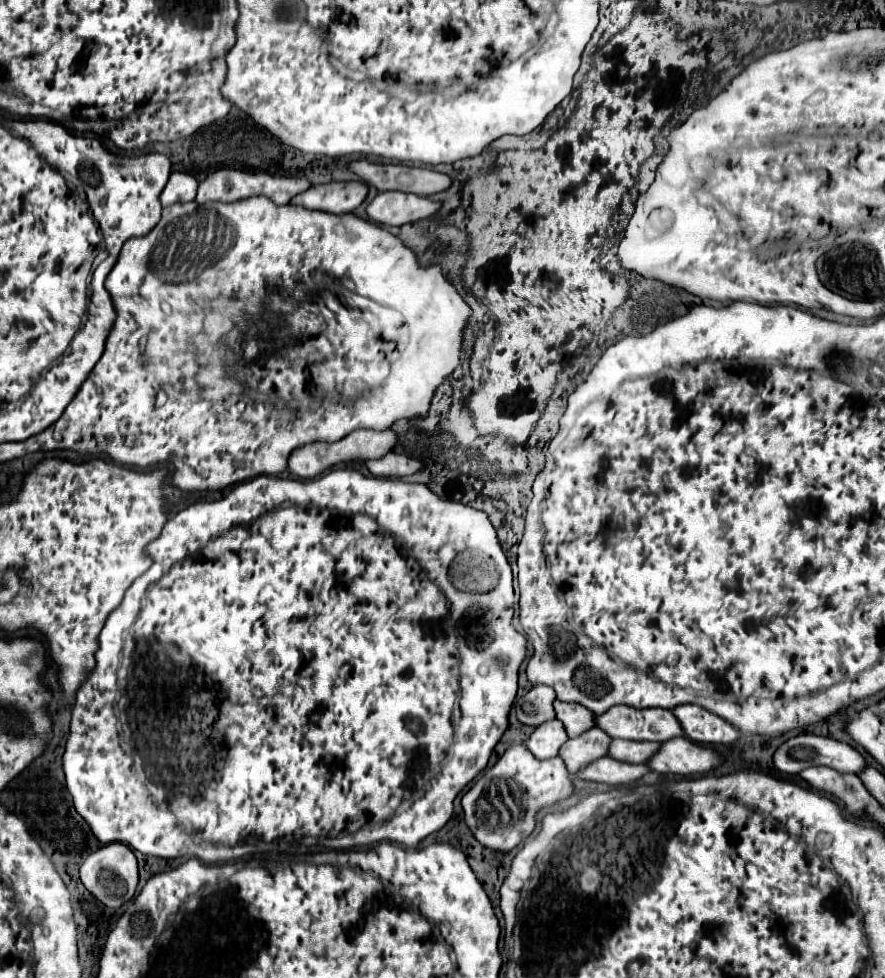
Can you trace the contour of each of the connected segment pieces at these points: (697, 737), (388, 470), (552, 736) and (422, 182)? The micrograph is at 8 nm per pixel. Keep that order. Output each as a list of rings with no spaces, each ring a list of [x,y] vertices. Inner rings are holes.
[[[682,704],[682,706],[676,706],[672,712],[680,720],[684,734],[694,742],[730,744],[742,736],[726,720],[718,718],[716,714],[704,710],[698,704]]]
[[[390,452],[380,460],[366,462],[366,466],[374,476],[380,476],[380,478],[404,478],[420,472],[424,468],[424,462],[420,462],[418,458]]]
[[[550,720],[534,730],[526,746],[538,760],[548,760],[558,756],[558,750],[566,740],[568,734],[564,730],[564,724],[560,720]]]
[[[366,160],[352,162],[350,168],[366,184],[382,190],[400,190],[412,192],[418,196],[430,196],[450,188],[452,178],[442,172],[420,166],[402,166],[402,164],[370,164]]]

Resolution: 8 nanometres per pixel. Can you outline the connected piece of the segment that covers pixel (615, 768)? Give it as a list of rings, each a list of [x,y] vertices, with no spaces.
[[[610,756],[600,758],[596,762],[592,762],[590,766],[582,768],[578,772],[580,778],[584,780],[594,780],[594,782],[604,782],[610,786],[620,786],[620,784],[630,784],[638,778],[642,778],[644,774],[648,774],[648,766],[646,764],[626,764],[620,760],[614,760]]]

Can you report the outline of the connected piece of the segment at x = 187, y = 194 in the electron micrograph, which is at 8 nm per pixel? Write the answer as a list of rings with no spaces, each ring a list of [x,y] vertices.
[[[172,172],[170,180],[160,196],[162,206],[170,206],[174,202],[190,202],[196,198],[196,188],[198,182],[192,174],[186,172]]]

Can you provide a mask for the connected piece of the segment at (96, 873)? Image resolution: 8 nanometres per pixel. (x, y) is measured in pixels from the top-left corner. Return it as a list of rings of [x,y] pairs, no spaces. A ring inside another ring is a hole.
[[[108,844],[96,852],[92,852],[84,864],[80,866],[80,880],[86,886],[86,890],[100,900],[108,908],[120,908],[122,904],[130,902],[136,894],[138,886],[138,864],[134,852],[124,844]]]

